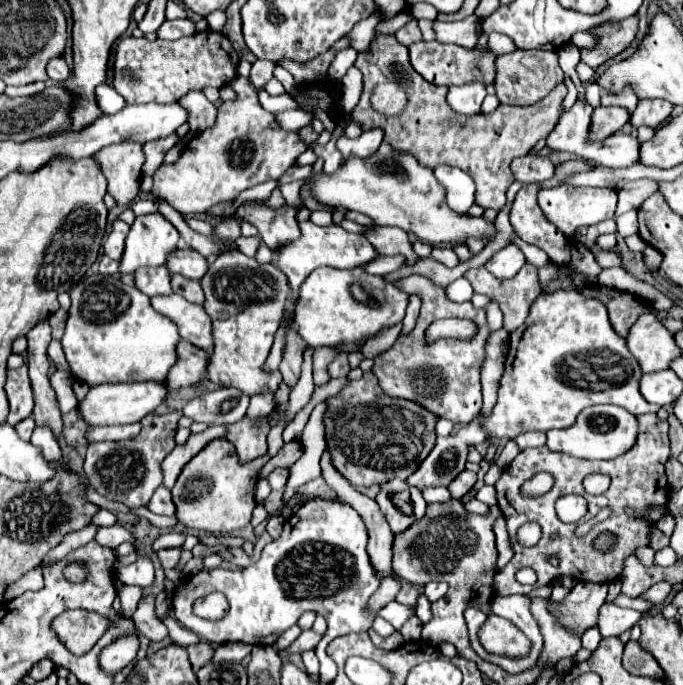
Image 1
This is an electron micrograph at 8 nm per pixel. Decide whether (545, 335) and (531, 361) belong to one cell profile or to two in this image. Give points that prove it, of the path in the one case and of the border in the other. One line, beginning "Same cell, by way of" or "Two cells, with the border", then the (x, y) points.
Same cell, by way of (542, 358)

